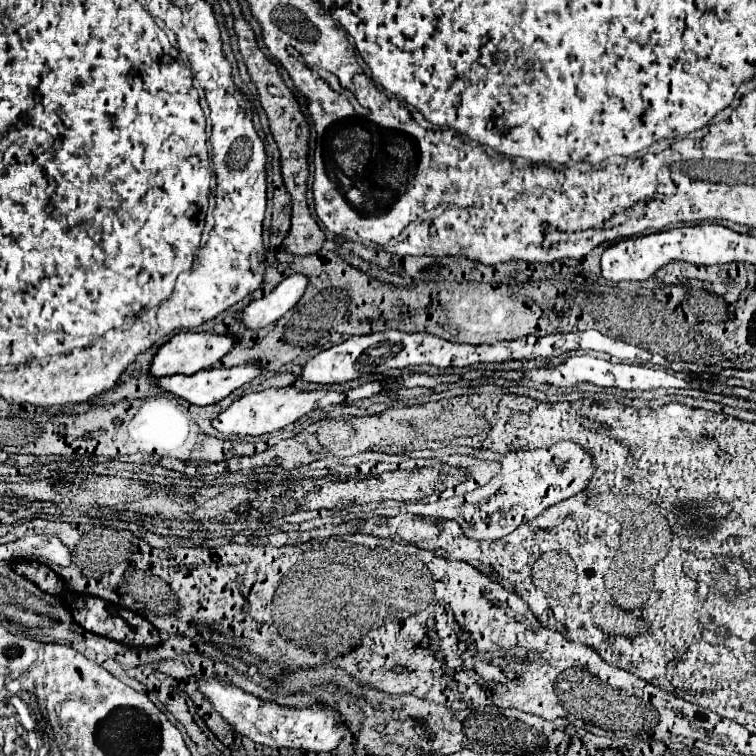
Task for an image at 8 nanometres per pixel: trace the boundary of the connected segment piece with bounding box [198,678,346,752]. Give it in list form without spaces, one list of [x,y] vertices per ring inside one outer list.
[[[204,680],[198,684],[198,690],[208,696],[214,708],[222,714],[222,718],[234,726],[236,732],[242,732],[256,744],[266,744],[270,748],[298,748],[310,752],[332,752],[336,750],[338,742],[346,734],[346,730],[338,724],[338,714],[332,708],[324,708],[318,702],[312,702],[304,708],[282,708],[272,702],[264,702],[240,688],[232,686],[230,682]]]

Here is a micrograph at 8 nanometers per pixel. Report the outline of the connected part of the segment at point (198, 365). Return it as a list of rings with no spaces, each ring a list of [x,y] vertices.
[[[178,332],[172,336],[166,344],[158,348],[150,362],[150,374],[152,376],[172,376],[172,374],[194,374],[198,370],[210,368],[214,362],[218,362],[230,348],[234,346],[234,340],[230,336],[214,334],[214,332]]]

